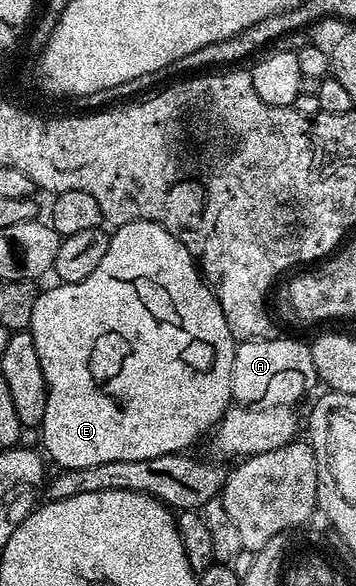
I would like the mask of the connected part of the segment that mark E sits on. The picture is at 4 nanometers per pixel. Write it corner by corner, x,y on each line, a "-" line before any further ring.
130,222
114,227
109,240
109,252
97,264
96,270
80,282
55,284
52,290
38,295
33,304
33,316
29,333
37,344
37,360
41,360
41,372
45,372
47,403
41,427
41,446
46,457
63,470
85,469
107,464
109,461
149,460
166,454
187,452
190,446
208,432
214,431
233,402
231,377
237,340
225,324
221,304
215,299
215,291
207,285
195,258
172,234
158,222

